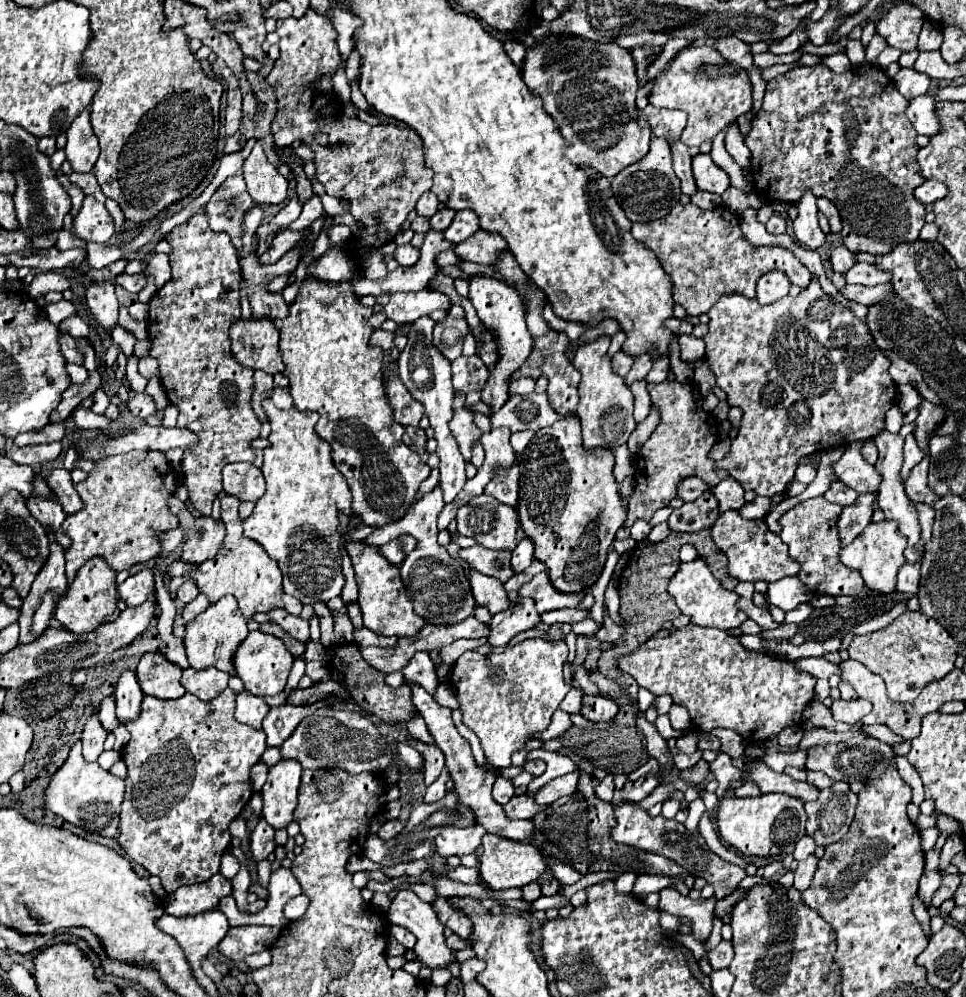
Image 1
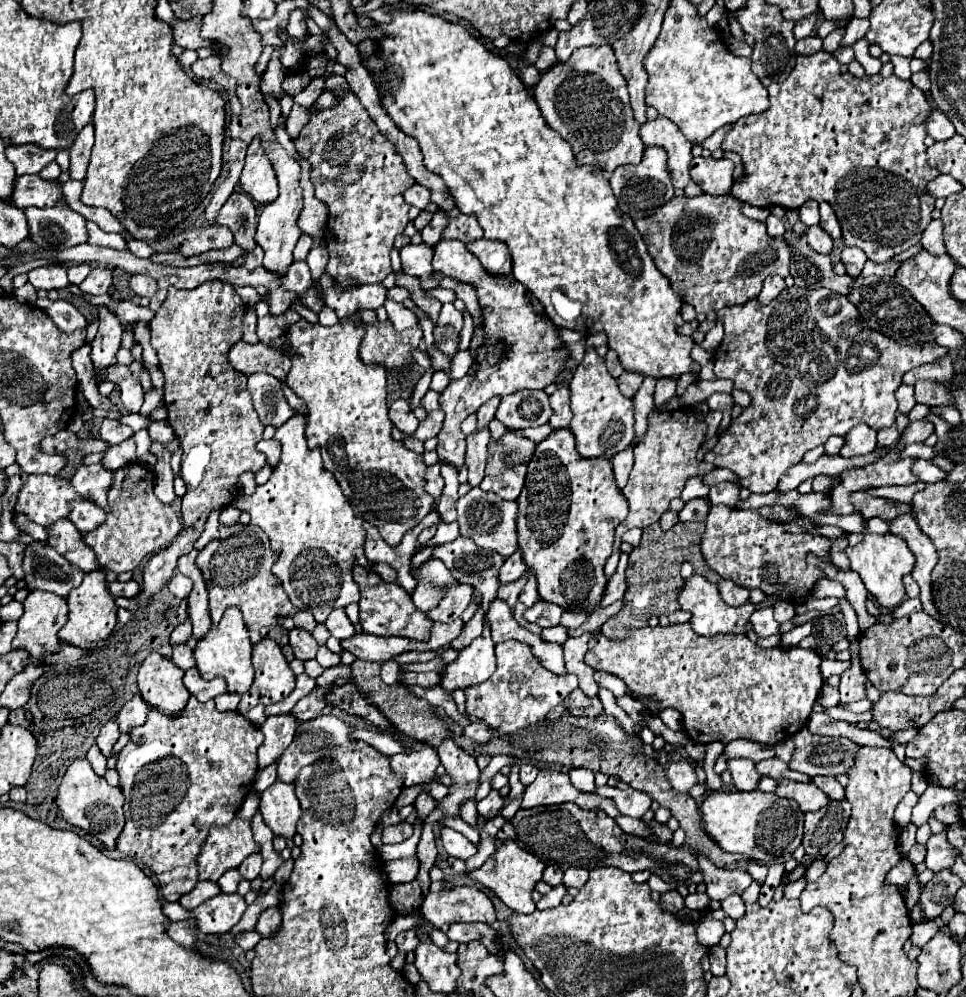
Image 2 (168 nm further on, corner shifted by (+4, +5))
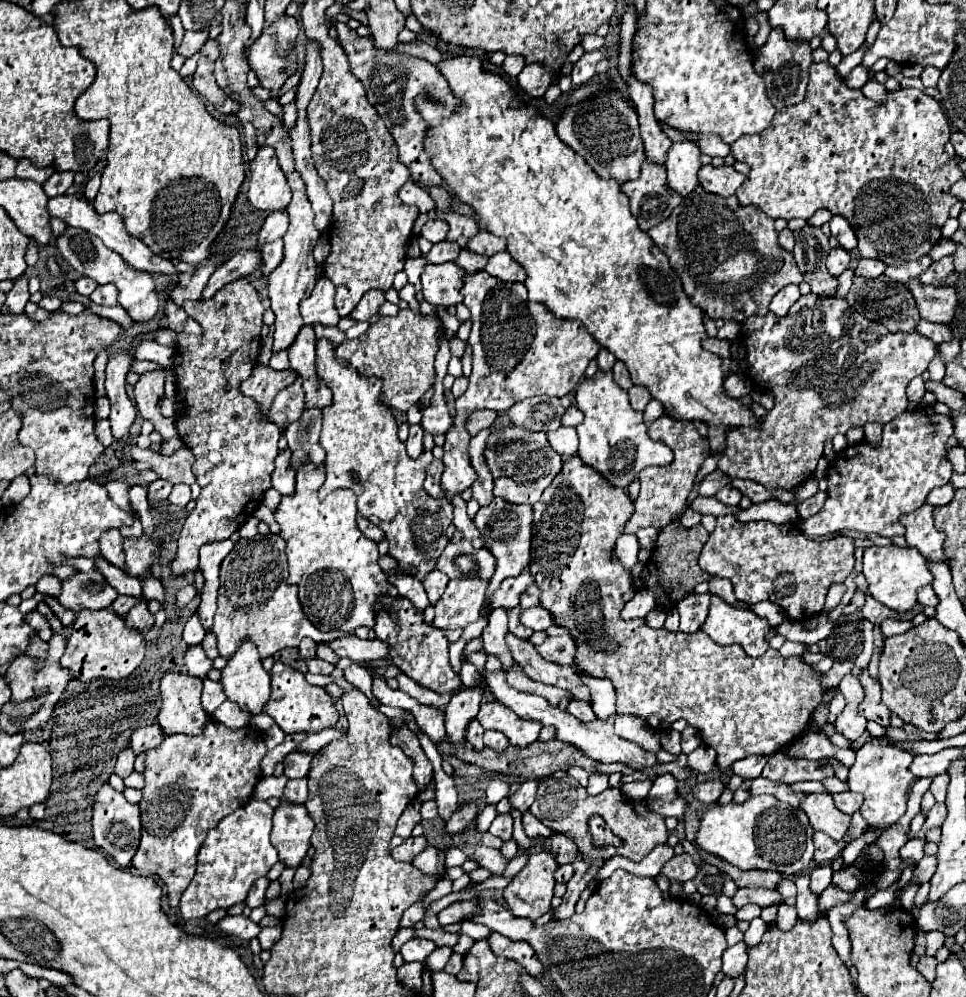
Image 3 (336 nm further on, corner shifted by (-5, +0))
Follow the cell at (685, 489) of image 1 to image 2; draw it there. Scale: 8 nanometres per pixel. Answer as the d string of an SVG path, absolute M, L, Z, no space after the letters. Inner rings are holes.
M715 468L715 470L711 470L709 474L705 474L703 478L701 478L707 486L713 486L713 484L719 484L719 482L723 482L723 480L735 480L737 482L737 476L731 472L731 470L723 470L723 468Z

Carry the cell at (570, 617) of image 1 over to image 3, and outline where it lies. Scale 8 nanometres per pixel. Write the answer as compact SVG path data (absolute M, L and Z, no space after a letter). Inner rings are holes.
M532 607L532 609L522 609L520 611L520 623L524 627L530 627L534 631L544 631L548 629L550 625L554 625L554 621L550 619L548 611L544 607Z

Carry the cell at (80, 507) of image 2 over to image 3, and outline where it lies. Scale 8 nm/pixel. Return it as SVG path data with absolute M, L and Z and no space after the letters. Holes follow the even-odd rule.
M106 531L106 535L102 535L100 553L108 563L112 563L120 569L126 569L126 563L124 563L124 537L120 535L120 531Z

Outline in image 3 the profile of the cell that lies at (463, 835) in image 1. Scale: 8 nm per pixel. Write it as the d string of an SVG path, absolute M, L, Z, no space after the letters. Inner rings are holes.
M476 847L474 851L474 861L478 861L480 867L488 869L492 875L502 875L508 867L508 861L502 857L500 849L494 849L494 847Z

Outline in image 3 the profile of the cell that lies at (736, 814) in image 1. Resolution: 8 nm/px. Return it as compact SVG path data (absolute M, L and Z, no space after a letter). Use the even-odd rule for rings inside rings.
M772 795L750 797L746 803L728 803L710 807L700 821L696 831L698 849L720 857L722 861L736 865L738 869L760 869L778 871L782 875L798 875L806 869L814 855L812 825L802 809L786 807Z

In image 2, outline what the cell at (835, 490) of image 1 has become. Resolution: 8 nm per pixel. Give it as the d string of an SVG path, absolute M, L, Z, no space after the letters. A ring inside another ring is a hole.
M853 492L853 494L849 494L849 498L851 498L851 504L859 510L859 514L861 514L863 518L867 518L867 520L873 518L873 516L879 516L879 518L883 518L883 520L891 520L891 518L895 518L897 514L911 510L909 504L905 504L905 508L893 508L893 506L887 504L887 500L869 496L869 494L865 494L865 492Z

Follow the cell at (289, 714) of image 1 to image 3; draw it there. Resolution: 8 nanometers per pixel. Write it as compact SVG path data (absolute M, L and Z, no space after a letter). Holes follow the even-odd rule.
M294 751L294 753L286 755L286 759L284 759L284 775L288 779L308 777L310 761L312 761L312 755L310 753L296 753Z

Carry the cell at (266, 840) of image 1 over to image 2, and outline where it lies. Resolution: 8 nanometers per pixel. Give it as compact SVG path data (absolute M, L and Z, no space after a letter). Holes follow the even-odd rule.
M251 854L249 858L245 858L245 862L241 862L239 866L239 872L243 878L247 880L253 880L259 876L259 870L261 870L261 864L263 864L263 858L261 854Z

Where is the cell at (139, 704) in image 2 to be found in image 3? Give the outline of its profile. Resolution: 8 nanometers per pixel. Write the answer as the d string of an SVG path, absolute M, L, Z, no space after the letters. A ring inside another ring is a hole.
M148 725L148 727L140 727L132 733L132 739L130 739L130 747L136 755L140 753L146 753L148 749L154 749L162 743L164 735L162 735L162 729L158 725Z

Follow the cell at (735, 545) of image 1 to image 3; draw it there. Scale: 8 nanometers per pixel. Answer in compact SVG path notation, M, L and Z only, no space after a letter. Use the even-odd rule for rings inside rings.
M722 515L700 553L698 565L710 575L730 579L738 601L770 601L782 607L788 619L808 621L824 609L828 587L842 583L852 573L854 539L838 535L830 541L814 541L802 535L792 523L740 523L732 515Z

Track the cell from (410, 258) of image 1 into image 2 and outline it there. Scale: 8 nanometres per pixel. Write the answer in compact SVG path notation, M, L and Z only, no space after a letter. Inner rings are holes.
M425 242L413 246L413 244L407 244L399 250L401 254L401 264L403 264L403 272L405 274L411 274L411 276L419 276L423 278L423 288L435 288L439 286L437 282L429 280L433 268L431 268L431 258L433 258L433 248L427 246Z

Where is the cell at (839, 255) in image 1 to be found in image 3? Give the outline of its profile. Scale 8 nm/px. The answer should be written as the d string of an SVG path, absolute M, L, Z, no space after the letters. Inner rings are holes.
M860 259L860 263L858 263L854 273L870 279L870 277L880 277L884 271L886 271L886 263L876 261L876 259Z

